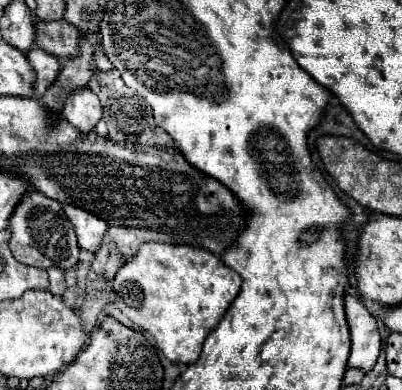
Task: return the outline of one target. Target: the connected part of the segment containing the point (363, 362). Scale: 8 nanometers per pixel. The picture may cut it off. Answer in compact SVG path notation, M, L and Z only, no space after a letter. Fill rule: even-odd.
M345 295L345 311L347 311L347 321L349 321L351 341L353 341L349 367L369 373L375 367L379 351L381 351L381 337L379 337L377 321L353 295Z

